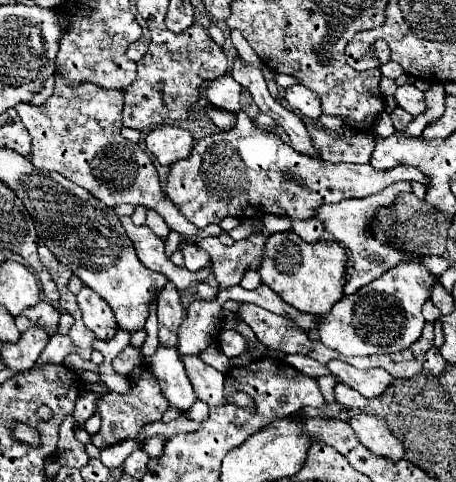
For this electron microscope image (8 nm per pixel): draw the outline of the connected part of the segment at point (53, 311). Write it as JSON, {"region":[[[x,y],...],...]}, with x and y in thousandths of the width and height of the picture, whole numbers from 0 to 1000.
{"region":[[[88,624],[79,637],[66,637],[44,658],[35,658],[35,678],[44,691],[53,691],[61,683],[61,674],[83,674],[83,678],[101,683],[105,695],[123,695],[127,662],[132,662],[127,641],[101,624]]]}

